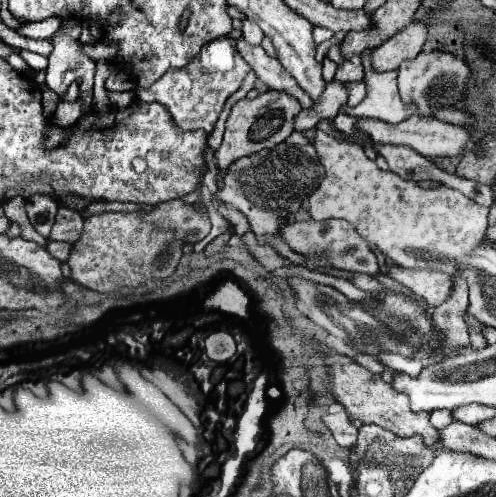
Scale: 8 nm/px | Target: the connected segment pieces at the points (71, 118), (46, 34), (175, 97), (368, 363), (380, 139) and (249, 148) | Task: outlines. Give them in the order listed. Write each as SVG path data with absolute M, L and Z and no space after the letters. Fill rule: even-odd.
M78 97L76 101L60 101L58 109L54 113L54 123L58 127L70 127L74 125L82 115L82 97Z
M54 16L42 21L20 24L16 32L31 39L49 40L60 28L61 24L62 20Z
M224 37L216 39L202 47L196 61L192 61L188 67L172 69L164 73L152 87L138 89L136 95L142 101L158 101L162 103L174 117L176 125L184 131L192 129L204 129L206 133L212 133L222 107L226 99L238 91L240 83L248 75L250 65L242 59L242 55L236 51L236 39Z
M356 353L354 355L354 359L362 365L362 367L366 367L368 371L372 371L372 373L378 373L378 375L382 375L388 367L386 365L382 365L378 359L374 359L374 357L368 357L368 355L360 355L360 353Z
M412 115L400 123L386 123L378 119L360 119L358 127L366 131L374 143L388 143L388 145L406 145L412 147L416 153L424 157L456 157L462 155L466 149L472 149L478 141L470 139L468 131L462 125L442 123L436 119L418 119L418 115Z
M272 89L266 93L260 93L256 99L238 101L230 111L230 117L226 121L224 141L216 151L220 171L224 171L230 163L240 159L242 155L252 155L252 153L258 153L260 149L276 147L280 141L288 139L296 131L292 123L300 113L300 109L302 107L298 99L292 99L292 95L284 95L284 91L272 91Z

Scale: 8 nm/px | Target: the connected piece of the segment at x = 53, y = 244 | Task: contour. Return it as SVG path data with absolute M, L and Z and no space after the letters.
M48 239L48 245L46 245L48 253L50 253L52 257L56 257L58 261L66 261L66 259L68 259L70 247L72 247L72 245L68 245L68 243L62 243L62 241L52 241L52 239Z

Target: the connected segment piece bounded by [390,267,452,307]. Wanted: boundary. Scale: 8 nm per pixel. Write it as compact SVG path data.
M392 267L390 277L398 283L412 289L416 295L424 297L424 301L430 307L438 307L448 299L452 293L452 277L440 273L440 271L428 271L428 269L402 269Z

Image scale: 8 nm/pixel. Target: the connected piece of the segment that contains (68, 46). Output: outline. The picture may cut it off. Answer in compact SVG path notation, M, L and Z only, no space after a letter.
M58 37L52 41L54 51L48 57L46 87L62 95L72 81L82 77L82 67L96 67L96 63L80 51L80 43L70 37Z

